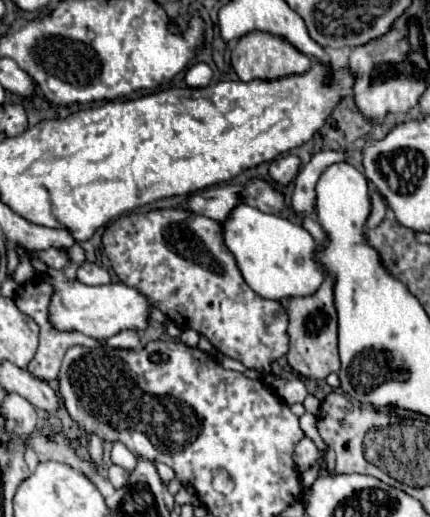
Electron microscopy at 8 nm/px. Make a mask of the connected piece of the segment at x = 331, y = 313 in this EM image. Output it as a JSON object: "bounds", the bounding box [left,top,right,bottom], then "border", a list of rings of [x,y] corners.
{"bounds":[286,276,340,380],"border":[[[328,276],[316,294],[308,298],[292,298],[288,302],[288,336],[290,336],[290,350],[286,354],[288,364],[302,376],[312,380],[324,380],[328,374],[340,370],[338,358],[338,324],[336,324],[336,310],[332,302],[332,278]]]}

